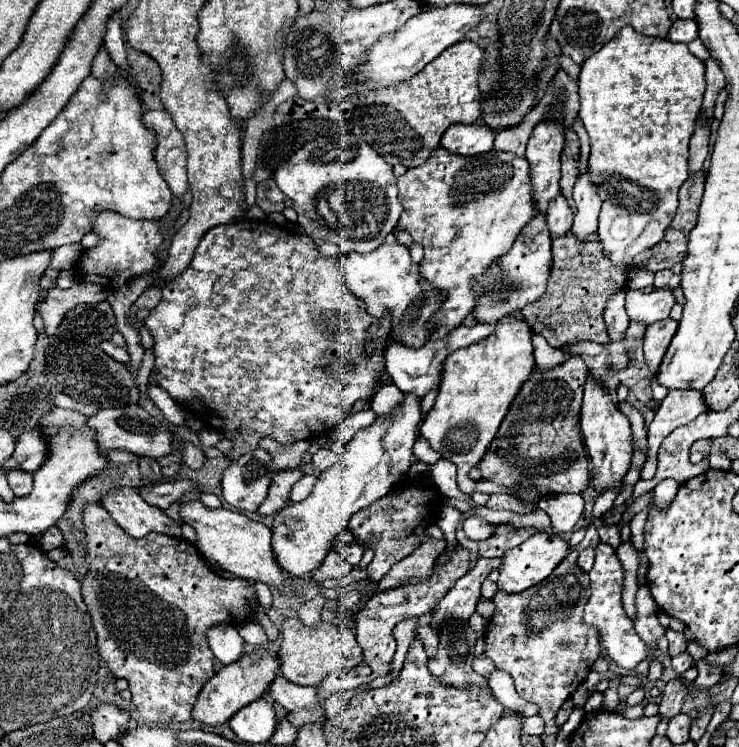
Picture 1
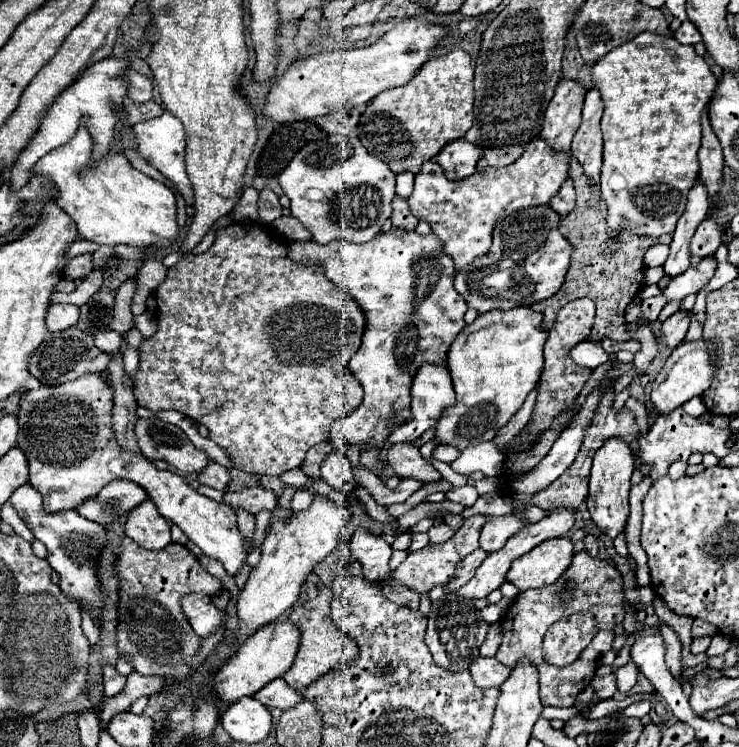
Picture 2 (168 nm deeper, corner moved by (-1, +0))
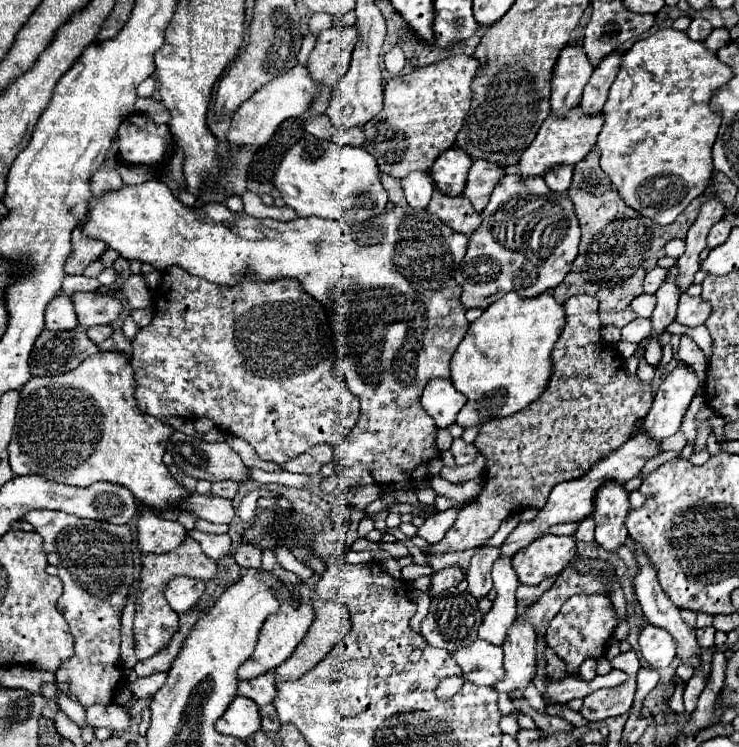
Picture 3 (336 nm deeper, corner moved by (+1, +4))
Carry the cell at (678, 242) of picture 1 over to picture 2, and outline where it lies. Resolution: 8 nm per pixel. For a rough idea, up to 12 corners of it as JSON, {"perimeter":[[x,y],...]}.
{"perimeter":[[705,219],[693,235],[691,253],[713,255],[723,243],[723,231]]}

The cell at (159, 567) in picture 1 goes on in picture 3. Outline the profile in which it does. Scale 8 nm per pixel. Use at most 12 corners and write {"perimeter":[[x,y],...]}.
{"perimeter":[[193,537],[141,553],[135,655],[167,647],[179,615],[165,601],[175,577],[211,581],[217,563]]}

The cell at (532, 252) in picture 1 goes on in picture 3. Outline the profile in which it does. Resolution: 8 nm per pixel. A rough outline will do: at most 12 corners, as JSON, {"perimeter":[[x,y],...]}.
{"perimeter":[[507,173],[455,273],[467,309],[555,289],[581,229],[567,195]]}

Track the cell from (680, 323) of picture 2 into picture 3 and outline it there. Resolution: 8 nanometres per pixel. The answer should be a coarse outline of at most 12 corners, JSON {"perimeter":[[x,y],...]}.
{"perimeter":[[681,293],[675,321],[697,327],[711,307],[701,297]]}

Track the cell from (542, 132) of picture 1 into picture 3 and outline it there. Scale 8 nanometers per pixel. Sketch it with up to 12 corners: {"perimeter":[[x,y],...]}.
{"perimeter":[[567,45],[551,79],[551,111],[579,105],[593,65]]}

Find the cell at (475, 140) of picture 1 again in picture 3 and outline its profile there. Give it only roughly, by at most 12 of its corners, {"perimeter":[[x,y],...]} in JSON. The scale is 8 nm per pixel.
{"perimeter":[[451,147],[433,163],[431,177],[447,195],[465,189],[471,157]]}

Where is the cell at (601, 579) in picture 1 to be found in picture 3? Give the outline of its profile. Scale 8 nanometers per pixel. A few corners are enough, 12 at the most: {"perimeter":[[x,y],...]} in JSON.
{"perimeter":[[655,625],[639,635],[641,657],[651,669],[675,657],[673,637]]}

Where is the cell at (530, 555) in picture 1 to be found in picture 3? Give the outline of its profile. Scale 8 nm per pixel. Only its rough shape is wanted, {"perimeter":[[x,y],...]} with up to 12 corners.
{"perimeter":[[545,535],[513,557],[519,583],[539,585],[575,557],[575,539]]}

